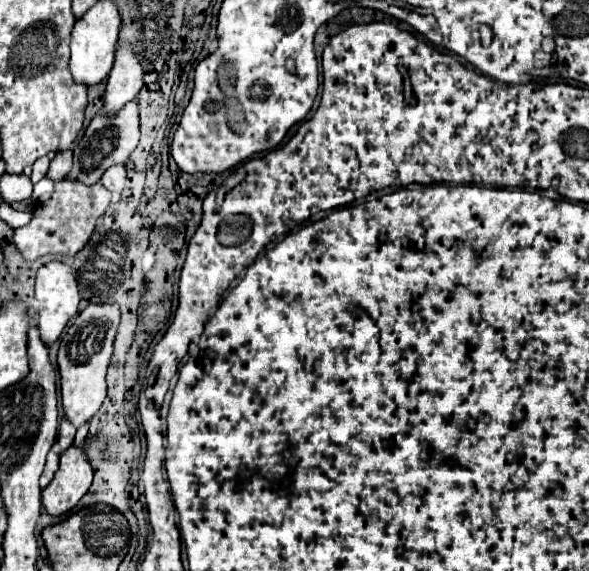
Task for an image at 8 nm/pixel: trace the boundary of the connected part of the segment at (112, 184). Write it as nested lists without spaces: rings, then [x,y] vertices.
[[[113,165],[113,167],[109,167],[109,169],[103,173],[101,183],[103,183],[109,191],[121,193],[121,191],[125,189],[125,183],[127,183],[125,167],[123,167],[123,165]]]

